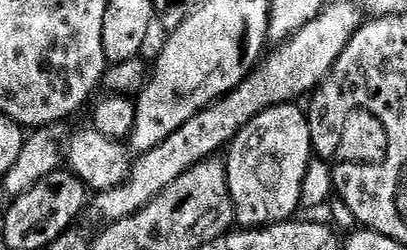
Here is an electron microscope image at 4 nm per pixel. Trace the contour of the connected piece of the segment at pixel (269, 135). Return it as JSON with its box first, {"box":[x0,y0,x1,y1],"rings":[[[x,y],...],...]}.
{"box":[224,102,312,229],"rings":[[[297,102],[260,113],[234,138],[224,155],[234,218],[242,229],[293,220],[302,207],[302,186],[312,162],[310,120]]]}

